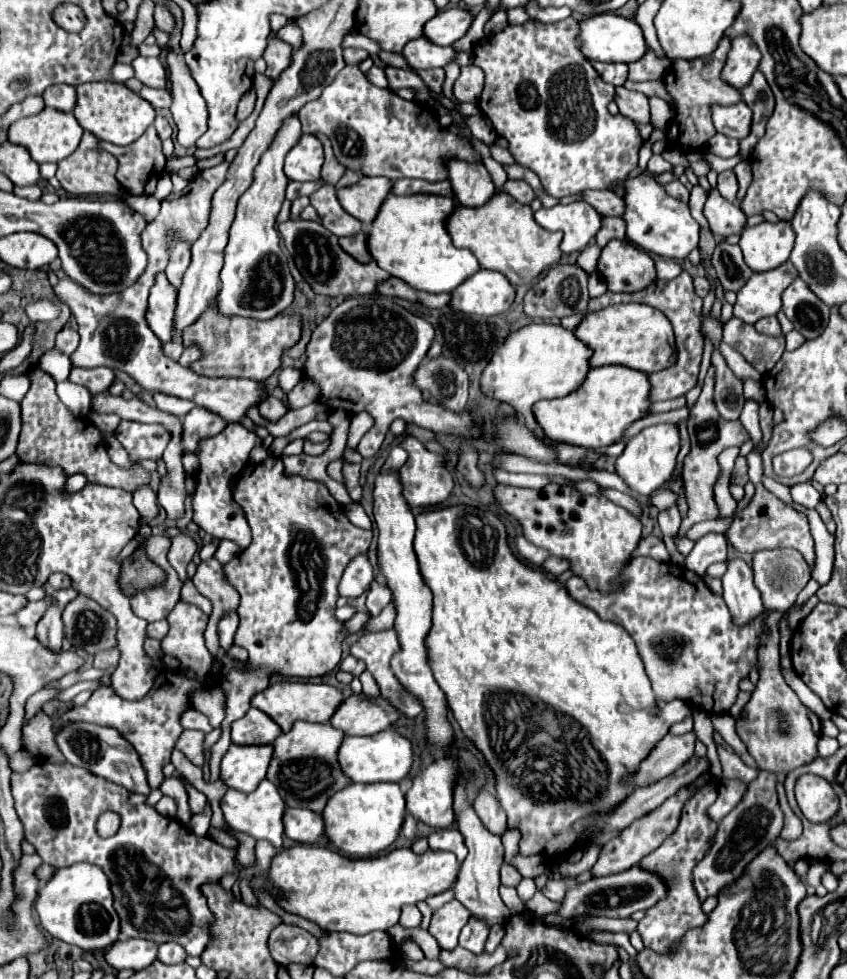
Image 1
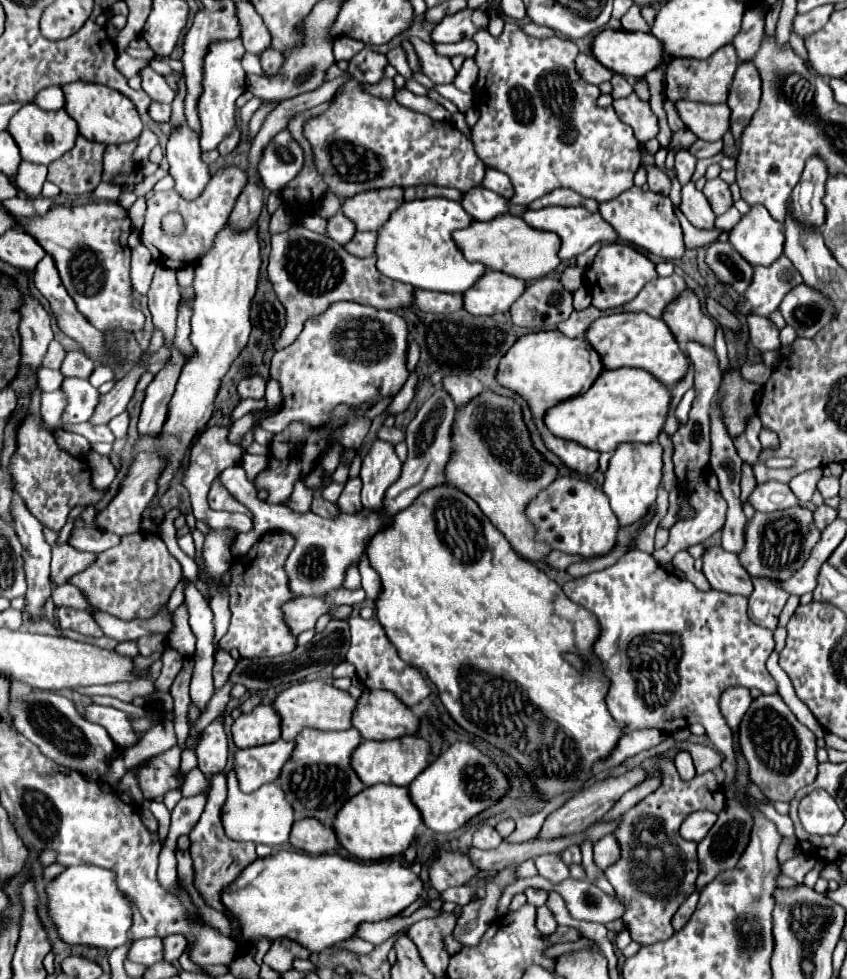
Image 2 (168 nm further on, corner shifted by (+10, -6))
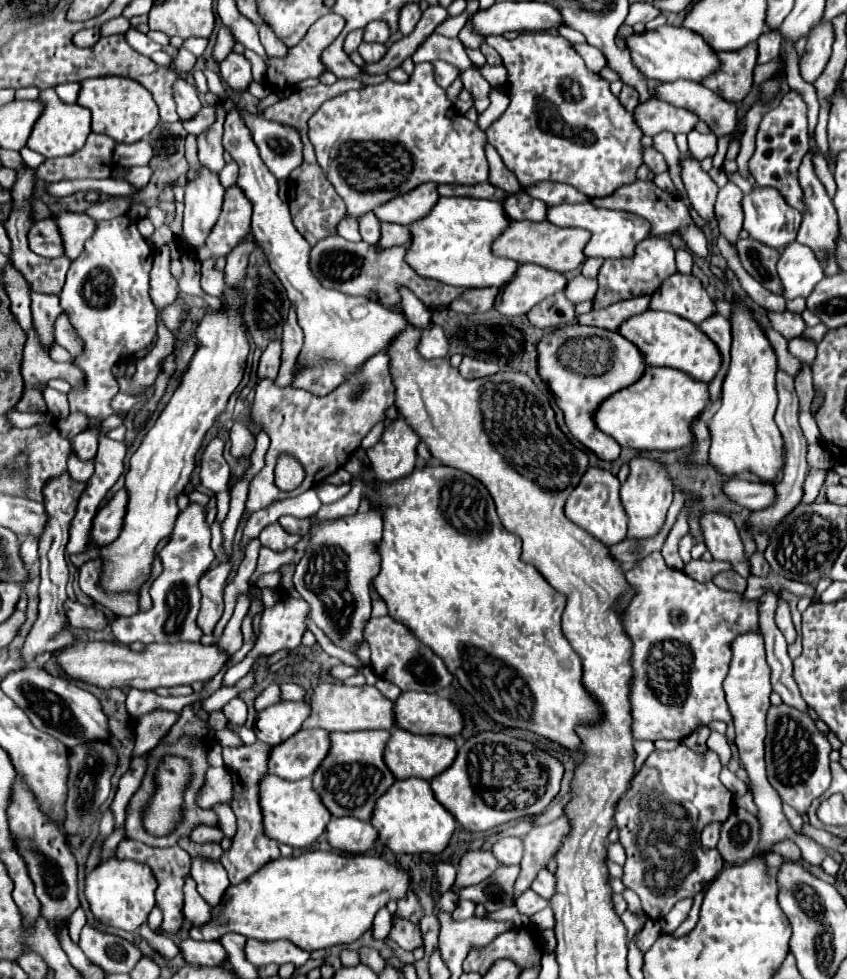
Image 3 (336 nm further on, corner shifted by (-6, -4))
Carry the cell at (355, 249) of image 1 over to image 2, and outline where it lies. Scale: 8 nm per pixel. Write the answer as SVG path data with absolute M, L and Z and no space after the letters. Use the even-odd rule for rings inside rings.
M356 232L354 238L344 248L348 248L348 252L352 252L360 258L366 258L366 256L374 254L376 238L378 238L378 232Z

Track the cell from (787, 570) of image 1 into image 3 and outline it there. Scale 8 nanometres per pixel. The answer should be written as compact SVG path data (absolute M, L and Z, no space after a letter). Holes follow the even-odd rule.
M778 600L778 608L776 608L776 626L780 628L780 632L784 634L786 642L792 644L796 638L796 630L792 624L792 614L790 614L790 604L786 600Z

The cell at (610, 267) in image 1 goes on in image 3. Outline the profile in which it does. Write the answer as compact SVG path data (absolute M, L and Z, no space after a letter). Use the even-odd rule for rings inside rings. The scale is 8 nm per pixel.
M648 236L640 244L636 244L632 258L620 258L620 260L604 260L600 274L598 274L598 292L594 298L594 308L606 308L610 304L630 300L642 294L652 294L660 288L660 282L670 278L676 272L674 264L674 248L666 238Z

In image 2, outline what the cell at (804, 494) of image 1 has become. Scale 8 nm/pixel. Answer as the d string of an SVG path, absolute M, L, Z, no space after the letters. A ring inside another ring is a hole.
M764 482L754 488L754 492L748 498L748 504L752 504L758 512L776 512L784 510L788 506L798 506L798 498L792 494L788 484L780 482Z

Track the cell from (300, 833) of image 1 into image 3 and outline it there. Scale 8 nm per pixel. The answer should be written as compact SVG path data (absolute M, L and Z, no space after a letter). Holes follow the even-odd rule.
M332 818L332 822L328 822L326 840L340 852L360 854L372 848L376 830L370 826L370 822L360 822L356 818Z

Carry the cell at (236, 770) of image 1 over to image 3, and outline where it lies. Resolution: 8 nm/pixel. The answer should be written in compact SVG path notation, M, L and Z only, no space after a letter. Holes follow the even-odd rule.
M300 730L286 742L272 748L268 758L268 774L276 774L284 780L308 778L314 774L328 750L330 740L326 730Z

